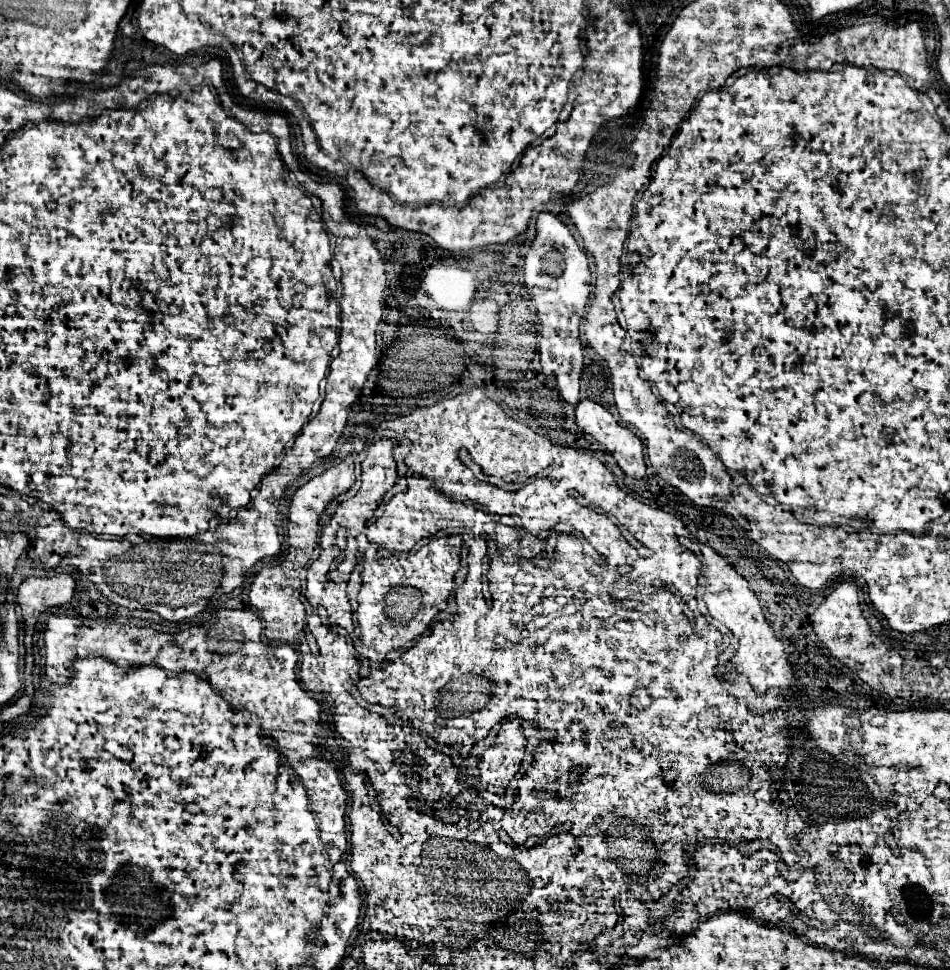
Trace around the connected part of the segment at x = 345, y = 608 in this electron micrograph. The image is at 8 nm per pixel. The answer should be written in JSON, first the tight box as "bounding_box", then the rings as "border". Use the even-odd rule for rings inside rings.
{"bounding_box":[320,581,352,633],"border":[[[330,581],[330,587],[326,590],[326,597],[321,599],[320,604],[326,609],[328,620],[331,625],[343,627],[352,633],[352,608],[344,583]]]}

